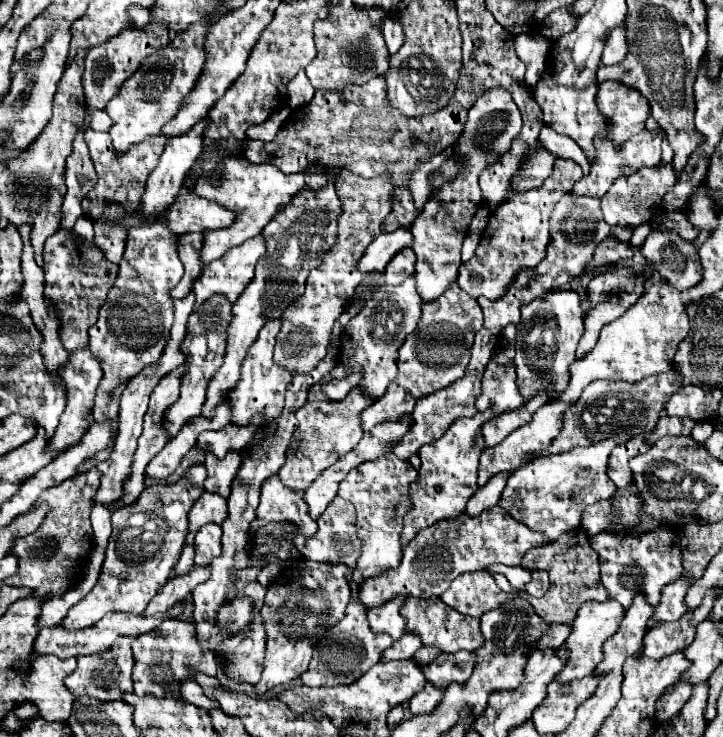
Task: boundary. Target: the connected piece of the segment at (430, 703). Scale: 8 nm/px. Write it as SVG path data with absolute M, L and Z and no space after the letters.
M426 681L426 687L422 691L418 691L412 701L410 701L410 711L416 713L430 713L444 697L446 689L444 687L436 687L430 681Z

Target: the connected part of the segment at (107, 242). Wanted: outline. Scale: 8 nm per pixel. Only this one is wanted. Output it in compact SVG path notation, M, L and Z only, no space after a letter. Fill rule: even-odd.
M94 223L94 233L96 233L96 245L104 251L104 257L112 263L118 263L124 255L126 231L120 225L112 225L112 229L100 229L100 225Z

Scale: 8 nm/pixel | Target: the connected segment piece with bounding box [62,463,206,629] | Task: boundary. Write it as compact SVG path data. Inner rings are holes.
M192 463L182 479L178 479L174 485L146 487L136 503L112 513L112 535L106 547L106 559L98 583L80 603L68 611L68 615L62 619L64 625L70 629L82 629L84 625L92 625L112 611L142 613L146 609L148 601L158 593L160 585L168 581L170 571L180 559L188 535L188 513L204 491L204 479L204 463ZM124 509L128 509L128 513L148 513L148 519L142 525L142 533L138 533L132 541L126 539L126 533L132 527L124 527Z

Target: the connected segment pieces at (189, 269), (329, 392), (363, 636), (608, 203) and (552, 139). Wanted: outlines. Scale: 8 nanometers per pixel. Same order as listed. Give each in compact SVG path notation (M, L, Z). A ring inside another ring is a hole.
M184 233L178 235L178 243L176 243L180 261L184 263L184 277L182 281L170 291L172 297L184 297L184 293L188 293L188 289L192 287L192 281L200 275L200 261L198 261L198 253L202 249L202 237L196 233Z
M350 373L346 377L342 377L342 379L332 379L328 383L322 383L320 391L328 399L344 399L348 395L348 391L358 385L360 379L362 379L360 373Z
M352 583L352 597L346 609L346 615L334 625L328 627L326 637L314 645L314 655L310 661L308 671L302 675L302 683L310 687L322 685L350 685L362 673L366 673L372 665L378 663L380 653L392 645L392 637L386 633L374 633L366 619L366 607L360 601L360 585Z
M664 165L664 167L656 167L656 169L640 169L638 173L630 175L630 177L620 177L616 179L616 183L612 185L612 189L602 197L602 211L604 211L604 221L608 221L610 225L640 225L644 221L650 221L654 217L654 213L644 213L644 207L654 207L654 203L646 201L650 197L656 197L656 201L662 201L662 197L672 189L672 185L676 183L674 175L672 175L672 165Z
M544 125L542 131L540 131L540 143L544 145L546 151L556 153L556 157L576 161L582 168L583 175L588 175L590 171L590 162L574 139L570 139L570 137L566 137L566 135L558 135L558 133L554 133L548 125Z

